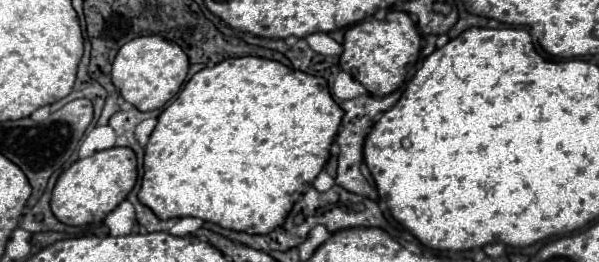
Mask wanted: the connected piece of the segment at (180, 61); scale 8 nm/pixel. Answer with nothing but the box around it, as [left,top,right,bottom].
[111,35,188,111]

